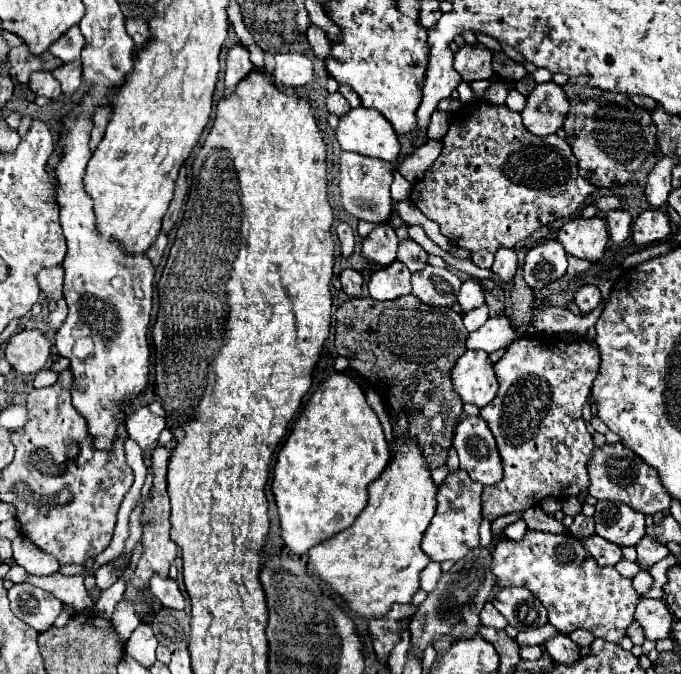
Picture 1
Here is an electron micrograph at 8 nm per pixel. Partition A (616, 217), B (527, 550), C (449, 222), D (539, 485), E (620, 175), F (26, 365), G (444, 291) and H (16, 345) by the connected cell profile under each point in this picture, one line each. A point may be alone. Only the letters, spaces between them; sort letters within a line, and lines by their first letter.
A
B
C
D
E
F H
G

